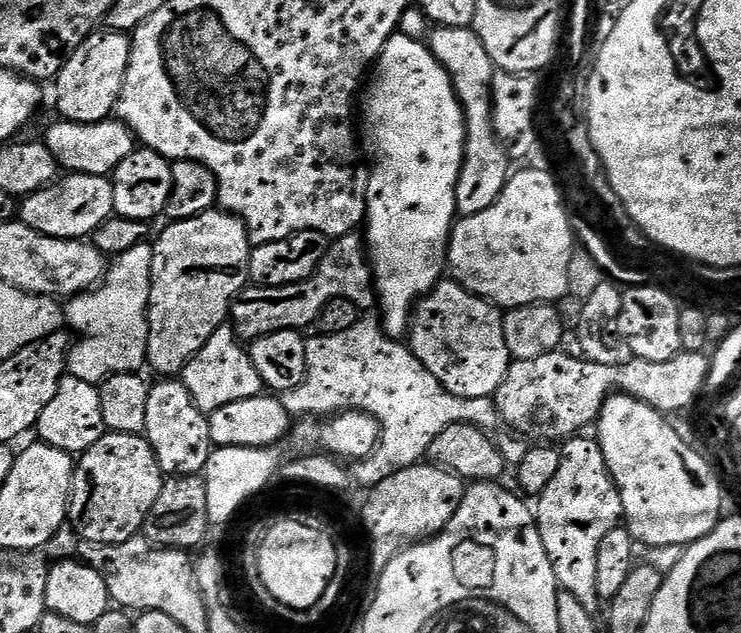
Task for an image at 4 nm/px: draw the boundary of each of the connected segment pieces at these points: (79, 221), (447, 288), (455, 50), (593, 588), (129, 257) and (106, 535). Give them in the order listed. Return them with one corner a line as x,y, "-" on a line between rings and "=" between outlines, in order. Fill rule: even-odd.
74,172
48,185
47,188
23,197
18,208
20,223
50,238
82,240
91,237
115,213
113,181
106,176
=
446,278
415,305
410,321
412,352
458,398
492,398
502,386
513,362
506,346
504,317
483,296
=
471,28
431,29
430,47
438,62
450,74
452,88
464,108
464,118
468,126
468,137
464,143
464,165
460,171
458,190
456,191
456,208
461,217
482,214
502,194
508,185
510,161
504,152
504,145
496,137
492,125
492,74
494,65
486,46
476,37
-
509,167
509,168
508,168
=
584,434
577,435
560,448
558,474
554,474
550,486
546,486
544,493
535,501
534,515
540,528
542,546
546,546
550,566
554,566
557,585
563,591
574,594
574,598
578,598
582,606
596,610
596,607
601,607
602,604
598,594
598,550
602,538
606,538
606,534
610,534
610,530
614,530
621,523
624,507
620,492
608,474
599,443
595,439
587,440
586,437
=
148,242
126,250
126,254
111,261
99,286
67,301
67,327
80,335
80,341
77,344
75,341
68,353
67,375
99,386
110,376
120,372
139,373
140,367
145,367
153,255
153,245
=
105,431
104,436
98,438
98,442
94,442
94,446
90,446
90,450
79,453
78,459
75,461
72,469
72,489
68,495
67,523
70,525
70,528
72,524
73,530
81,536
79,539
86,544
121,544
127,540
132,540
135,536
141,535
146,518
150,514
150,510
154,510
154,502
158,502
158,494
162,494
162,486
164,485
165,479
166,477
164,471
160,468
158,458
143,435
137,434
131,436
125,432

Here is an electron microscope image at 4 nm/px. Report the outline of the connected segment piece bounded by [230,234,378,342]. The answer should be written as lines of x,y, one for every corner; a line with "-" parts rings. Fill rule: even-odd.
349,234
331,241
326,258
321,262
320,268
309,280
303,280
297,284
287,284
277,288
262,288
249,286
240,293
232,302
230,313
231,327
235,328
236,335
241,341
255,342
272,332
294,328
297,330
307,329
307,324
315,325
320,319
320,311
323,310
331,300
349,300
354,302
357,308
367,310
375,309
378,304
376,285
374,283
373,265
370,263
370,253
363,239
359,235

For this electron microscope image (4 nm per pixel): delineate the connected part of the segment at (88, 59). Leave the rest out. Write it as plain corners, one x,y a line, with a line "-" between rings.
97,30
88,36
56,75
54,87
59,115
79,124
97,124
109,119
115,113
116,101
122,94
131,49
131,39
122,32

